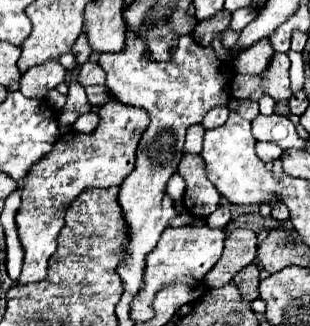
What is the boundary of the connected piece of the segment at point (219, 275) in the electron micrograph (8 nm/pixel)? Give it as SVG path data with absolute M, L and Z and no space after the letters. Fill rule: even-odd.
M233 230L229 238L225 238L225 250L219 262L205 276L205 284L211 288L221 288L231 278L251 264L257 256L257 234L253 230Z

